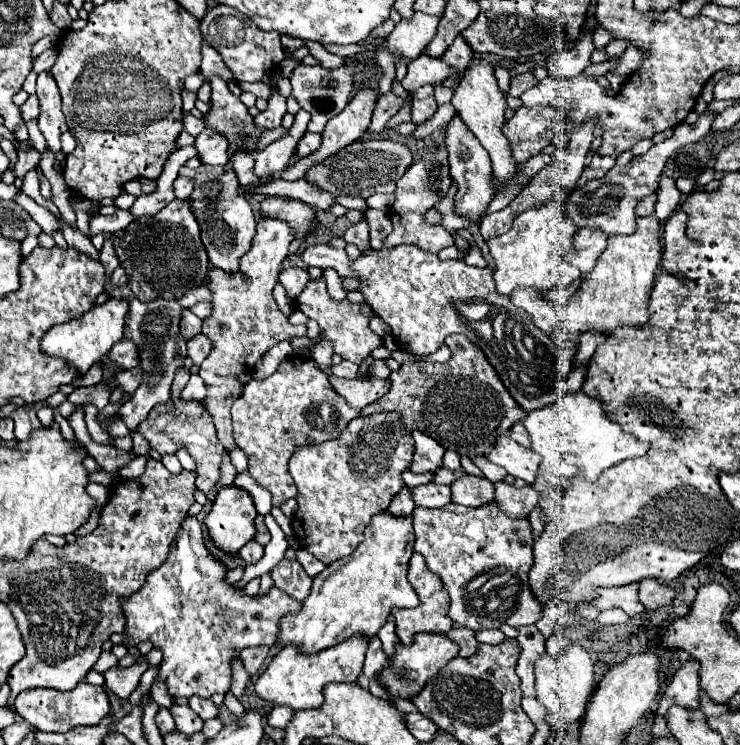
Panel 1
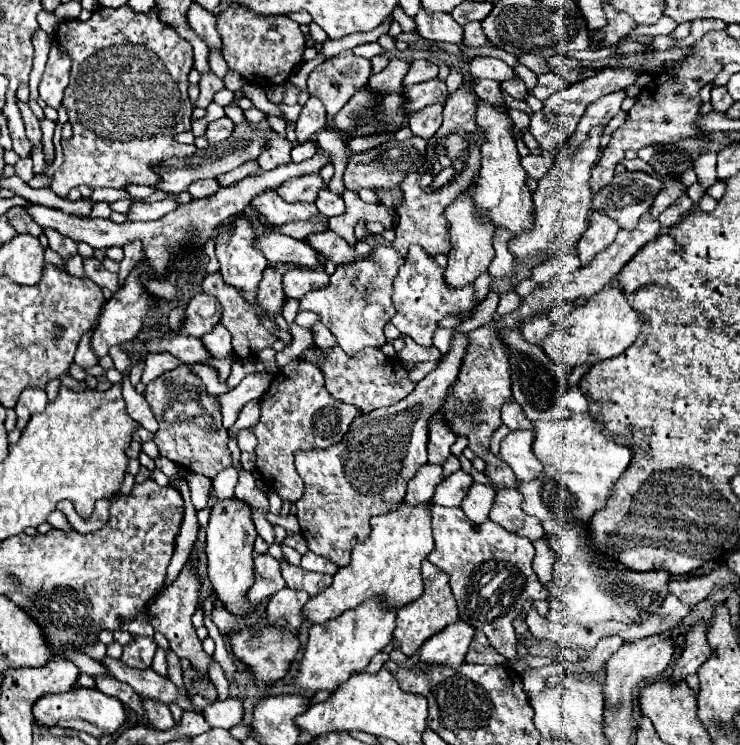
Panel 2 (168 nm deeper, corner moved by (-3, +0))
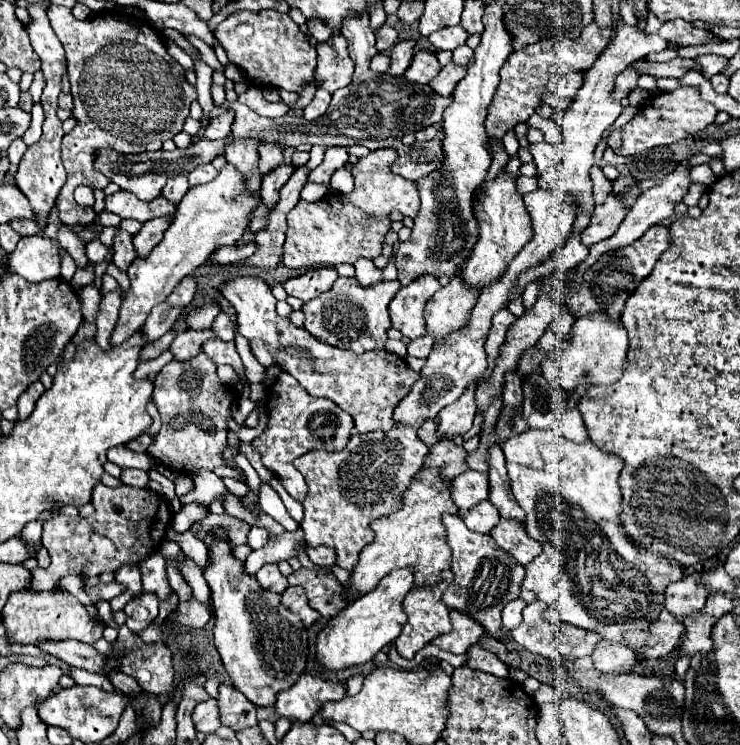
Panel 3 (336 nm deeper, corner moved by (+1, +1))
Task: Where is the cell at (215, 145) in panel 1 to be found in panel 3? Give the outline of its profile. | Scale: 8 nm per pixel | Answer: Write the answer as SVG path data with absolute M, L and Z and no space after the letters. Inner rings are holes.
M226 111L214 117L204 129L204 139L224 139L230 135L230 127L234 123L234 111Z

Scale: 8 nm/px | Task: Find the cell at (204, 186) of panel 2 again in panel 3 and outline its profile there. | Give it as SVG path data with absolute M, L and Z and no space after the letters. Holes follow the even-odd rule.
M206 163L206 165L198 165L194 171L190 171L190 175L188 175L188 179L190 179L190 187L194 187L194 185L202 185L202 183L208 183L208 181L212 181L214 177L216 177L216 169L214 169L214 165L212 163Z

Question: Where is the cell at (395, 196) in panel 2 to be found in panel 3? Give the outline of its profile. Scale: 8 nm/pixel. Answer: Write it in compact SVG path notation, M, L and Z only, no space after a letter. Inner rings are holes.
M396 149L370 151L354 163L354 191L348 195L326 195L316 203L300 203L288 213L288 231L284 245L284 265L290 269L310 269L320 265L356 263L356 259L374 259L382 253L384 237L390 231L392 209L406 209L404 215L414 217L420 205L414 181L406 181L392 173Z

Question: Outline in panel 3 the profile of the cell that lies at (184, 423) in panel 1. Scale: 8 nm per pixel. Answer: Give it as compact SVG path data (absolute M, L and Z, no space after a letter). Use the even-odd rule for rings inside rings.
M204 353L188 359L188 361L170 361L154 379L154 397L152 401L156 403L160 417L162 417L162 429L160 433L152 439L148 447L148 455L158 459L162 465L166 465L172 471L178 473L196 473L200 469L216 469L222 467L224 461L220 457L220 451L226 447L226 435L228 435L228 419L232 417L232 405L236 401L232 387L226 387L218 375L216 375L216 365L212 363L210 357Z

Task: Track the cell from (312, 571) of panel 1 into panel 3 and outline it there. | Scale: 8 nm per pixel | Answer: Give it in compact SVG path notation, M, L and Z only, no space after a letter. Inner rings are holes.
M308 547L306 549L306 555L310 557L310 561L314 563L314 565L320 565L320 567L330 567L330 565L334 565L334 561L336 561L336 551L332 551L330 547Z

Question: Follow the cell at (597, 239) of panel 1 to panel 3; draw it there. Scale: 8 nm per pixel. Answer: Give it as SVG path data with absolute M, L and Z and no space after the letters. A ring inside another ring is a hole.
M608 195L608 199L602 205L594 205L594 213L590 219L590 225L582 233L582 243L586 247L592 247L594 243L600 243L608 237L612 237L622 223L628 207L620 203L616 195Z

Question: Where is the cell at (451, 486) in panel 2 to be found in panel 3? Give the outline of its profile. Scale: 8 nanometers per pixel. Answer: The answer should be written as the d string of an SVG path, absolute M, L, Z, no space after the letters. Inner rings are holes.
M470 469L452 481L452 497L460 511L468 511L476 503L488 499L488 491L490 491L488 473Z

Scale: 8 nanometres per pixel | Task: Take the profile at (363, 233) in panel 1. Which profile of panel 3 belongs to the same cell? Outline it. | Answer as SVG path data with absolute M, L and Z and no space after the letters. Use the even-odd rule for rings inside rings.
M338 277L326 293L302 305L302 311L306 315L304 329L316 339L320 339L322 343L358 355L364 351L384 349L388 339L386 331L390 329L388 305L398 293L398 289L400 289L398 281L380 281L372 287L360 287L356 279Z

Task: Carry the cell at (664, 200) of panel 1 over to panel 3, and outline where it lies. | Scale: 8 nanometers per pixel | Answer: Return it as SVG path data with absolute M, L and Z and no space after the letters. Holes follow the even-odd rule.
M704 163L704 165L696 165L696 167L690 169L690 179L692 179L694 183L710 185L710 183L714 183L714 173L712 173L710 165Z

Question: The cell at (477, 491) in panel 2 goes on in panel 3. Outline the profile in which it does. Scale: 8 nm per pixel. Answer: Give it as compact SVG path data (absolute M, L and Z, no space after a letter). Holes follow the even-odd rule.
M490 501L478 503L476 507L472 507L470 511L464 513L466 527L476 533L484 533L484 535L490 535L492 529L498 525L498 521L500 521L500 515Z

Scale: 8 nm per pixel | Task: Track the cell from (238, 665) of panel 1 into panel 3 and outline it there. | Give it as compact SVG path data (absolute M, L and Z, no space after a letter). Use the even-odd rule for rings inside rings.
M268 565L268 567L262 567L258 573L256 573L256 579L260 581L260 585L268 591L274 591L274 593L282 593L286 587L288 587L288 581L286 577L280 573L278 565Z

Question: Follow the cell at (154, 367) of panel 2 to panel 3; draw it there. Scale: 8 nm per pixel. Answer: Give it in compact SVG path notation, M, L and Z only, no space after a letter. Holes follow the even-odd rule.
M204 329L204 331L184 331L184 333L178 333L178 337L174 339L174 343L170 345L170 351L174 353L174 359L190 359L194 357L196 353L200 353L202 345L208 341L208 339L214 339L216 335L210 331L210 329Z

